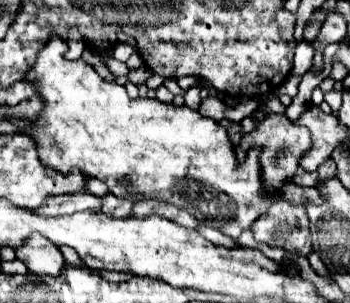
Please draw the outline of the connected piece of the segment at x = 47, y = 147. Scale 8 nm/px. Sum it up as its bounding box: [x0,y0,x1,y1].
[16,37,324,237]

